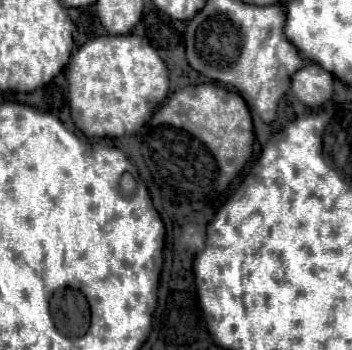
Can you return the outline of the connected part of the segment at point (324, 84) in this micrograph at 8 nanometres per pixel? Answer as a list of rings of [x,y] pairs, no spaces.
[[[306,62],[292,78],[292,96],[304,106],[316,108],[332,98],[334,76],[314,62]]]

